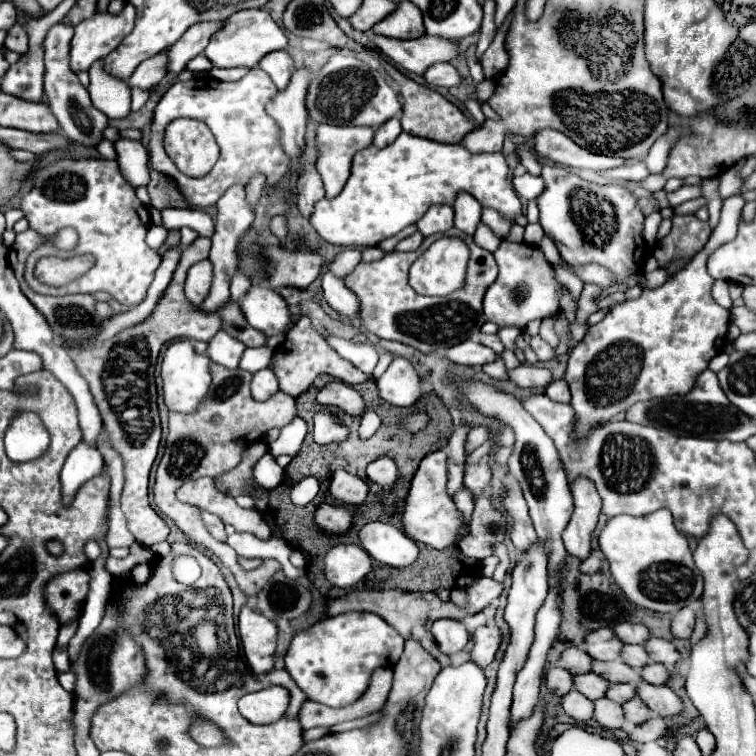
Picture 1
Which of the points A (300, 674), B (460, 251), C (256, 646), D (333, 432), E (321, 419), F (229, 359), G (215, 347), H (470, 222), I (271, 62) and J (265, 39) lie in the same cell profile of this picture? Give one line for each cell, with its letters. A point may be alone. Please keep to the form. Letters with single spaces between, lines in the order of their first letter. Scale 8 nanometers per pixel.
A
B
C
D E
F G
H
I
J

